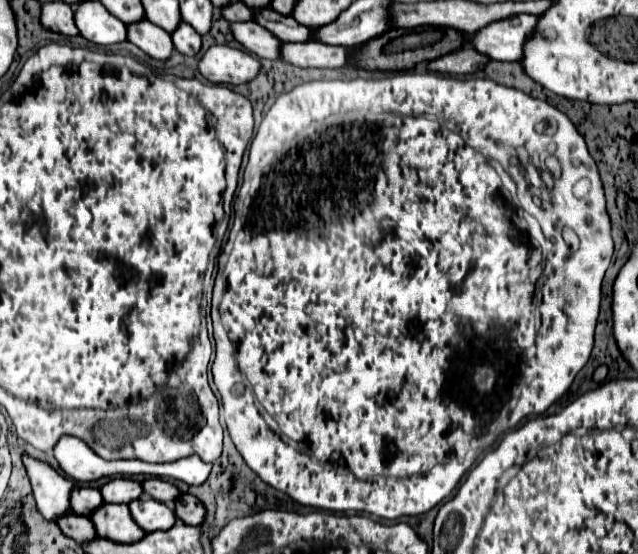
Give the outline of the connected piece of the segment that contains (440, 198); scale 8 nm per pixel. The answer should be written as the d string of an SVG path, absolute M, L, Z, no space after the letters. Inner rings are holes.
M397 71L397 73L389 73L389 75L385 75L385 77L377 77L377 79L351 79L351 81L307 81L307 83L301 83L301 85L297 85L297 87L295 87L295 89L291 89L291 91L289 91L289 93L281 93L281 95L279 95L279 97L277 97L277 101L275 101L275 103L273 103L273 107L271 107L271 109L269 109L269 111L267 111L267 115L265 115L265 119L263 119L263 121L261 121L261 125L259 125L259 131L257 131L257 135L255 135L255 139L253 139L253 143L251 143L251 149L249 149L249 161L247 161L247 167L245 167L245 173L243 173L243 185L241 185L241 191L239 191L239 203L237 203L237 201L235 201L235 217L237 217L237 215L239 215L239 217L241 217L241 221L243 221L243 225L241 225L241 229L239 229L239 233L237 233L237 237L235 237L235 243L233 243L233 251L231 251L231 255L229 255L229 261L227 261L227 267L225 267L225 273L227 273L227 281L229 281L229 285L227 285L227 291L225 291L225 295L223 295L223 301L221 301L221 307L219 307L219 311L221 311L221 323L223 323L223 329L221 329L221 327L215 327L215 339L217 339L217 357L215 357L215 361L213 361L213 365L212 365L212 369L211 369L211 371L212 371L212 374L213 374L213 383L215 383L215 387L216 387L216 388L217 388L217 391L218 391L218 393L219 393L219 397L220 397L220 402L221 402L221 405L222 405L222 416L223 416L223 419L224 419L224 421L225 421L225 425L227 425L227 431L229 431L229 435L231 435L231 439L233 439L233 443L235 443L235 447L237 447L237 451L239 451L239 453L241 453L241 457L243 457L243 459L245 459L245 463L247 463L247 465L249 465L249 467L251 467L251 469L253 469L253 471L255 471L255 473L257 473L257 475L259 475L259 477L261 477L261 479L263 479L263 481L265 481L265 483L267 483L267 485L271 485L271 487L275 487L275 489L279 489L279 491L283 491L283 493L287 493L287 495L289 495L289 497L291 497L291 499L293 499L293 501L297 501L297 503L301 503L301 505L307 505L307 507L317 507L317 509L319 509L319 510L322 510L322 511L328 511L328 512L332 512L332 513L338 513L338 514L354 514L354 513L364 513L364 514L366 514L366 513L369 513L369 515L371 515L371 516L372 516L372 517L374 517L374 518L376 518L376 519L383 519L383 517L385 517L385 519L386 519L386 520L389 520L389 521L394 521L394 520L397 520L397 519L398 519L398 518L400 518L400 517L401 517L401 515L423 515L423 513L427 513L427 511L431 511L431 509L433 509L433 507L435 507L435 505L437 505L437 503L441 503L441 501L443 501L443 499L445 499L445 497L449 497L449 495L451 495L451 491L453 491L453 489L455 489L455 487L457 487L457 485L459 485L459 481L461 481L461 477L463 477L463 475L465 475L465 473L467 473L467 469L469 469L469 467L471 467L471 465L473 465L473 461L475 461L475 459L477 459L477 455L479 455L479 453L481 453L481 451L483 451L483 449L487 449L487 447L491 447L491 445L493 445L493 443L495 443L495 439L493 439L493 441L491 441L491 437L497 437L497 435L499 435L499 433L493 433L493 435L491 435L491 425L493 425L493 421L495 421L495 419L497 419L497 415L499 415L499 411L501 411L501 407L503 407L503 405L504 405L504 406L507 406L507 407L503 407L503 409L505 409L505 410L506 410L506 409L508 409L508 403L509 403L509 399L511 399L511 385L513 385L513 383L517 383L517 386L516 386L516 387L515 387L515 389L516 389L516 390L515 390L515 392L514 392L514 394L515 394L515 393L516 393L516 395L517 395L517 396L516 396L516 397L518 397L518 399L519 399L519 405L517 405L517 407L519 407L519 409L516 409L516 410L515 410L515 411L514 411L514 417L513 417L513 416L510 416L510 415L509 415L509 417L508 417L508 418L509 418L509 421L508 421L508 426L509 426L509 428L511 428L511 427L512 427L512 425L513 425L513 423L514 423L514 424L515 424L515 425L516 425L516 424L517 424L517 426L518 426L518 425L519 425L519 424L520 424L520 422L518 422L518 423L517 423L517 422L516 422L516 419L517 419L517 418L519 418L519 419L521 419L521 421L522 421L522 420L523 420L523 417L524 417L524 418L526 418L526 417L529 417L529 415L541 415L541 413L543 413L543 411L545 411L545 409L547 409L547 407L549 407L549 405L551 405L551 403L555 403L555 401L557 401L557 399L559 399L559 397L561 397L561 395L563 395L563 393L565 393L565 391L567 391L567 389L569 389L569 385L571 385L571 383L573 383L573 379L575 379L575 375L577 375L577 373L579 373L579 371L581 371L581 369L583 369L583 367L585 367L585 363L587 363L587 359L589 359L589 355L591 355L591 349L593 349L593 331L595 331L595 323L597 323L597 315L599 315L599 301L601 301L601 281L603 281L603 275L605 275L605 269L607 269L607 267L609 267L609 263L611 263L611 255L613 255L613 239L611 239L611 225L609 225L609 215L607 215L607 211L605 211L605 193L603 193L603 185L601 185L601 179L599 179L599 173L597 173L597 165L593 165L593 159L591 159L591 157L589 157L589 151L587 151L587 145L585 145L585 141L583 141L583 137L581 137L581 135L579 135L579 133L577 133L577 129L575 129L575 125L573 125L573 123L571 123L571 121L569 121L569 117L567 117L567 115L563 115L563 113L559 113L559 111L557 111L557 109L555 109L555 107L551 107L551 105L549 105L549 103L545 103L545 101L539 101L539 99L533 99L533 97L529 97L529 95L525 95L525 93L523 93L523 91L519 91L519 89L511 89L511 87L505 87L505 85L499 85L499 83L495 83L495 81L489 81L489 79L465 79L465 81L463 81L463 79L455 79L455 77L449 77L449 75L439 75L439 73L433 73L433 71L427 71L427 73L413 73L413 71ZM502 119L505 119L505 123L507 123L507 127L503 127L503 125L502 125L502 127L501 127L501 124L502 124L502 122L501 122L501 121L502 121ZM472 141L477 141L477 143L479 143L479 145L481 145L481 149L483 149L483 151L485 151L485 155L481 155L481 153L479 153L479 151L475 151L475 149L474 149L474 148L473 148L473 147L472 147ZM521 141L527 141L527 153L529 153L529 155L531 155L531 153L533 153L533 151L543 151L543 149L545 149L545 145L547 145L547 143L555 143L555 153L553 153L553 155L555 155L555 157L557 157L557 159L559 159L559 161L561 161L561 167L563 167L563 173L561 173L561 177L559 177L559 179L555 179L555 181L553 181L553 196L552 196L552 202L551 202L551 203L549 203L549 207L544 207L544 209L543 209L543 208L542 208L542 207L538 207L538 206L536 206L536 204L535 204L535 203L534 203L534 201L533 201L533 198L532 198L532 195L531 195L531 193L530 193L530 192L529 192L529 189L526 189L526 188L525 188L525 183L521 183L521 181L525 181L525 179L523 179L523 178L524 178L524 175L525 175L525 168L524 168L524 169L523 169L523 168L522 168L522 167L521 167L521 165L522 165L522 164L521 164L521 163L520 163L520 162L519 162L519 160L518 160L518 159L519 159L519 157L517 157L517 145L521 145ZM507 173L508 173L508 174L509 174L509 175L510 175L510 176L511 176L511 177L512 177L512 178L513 178L513 180L514 180L514 181L515 181L515 184L516 184L516 185L515 185L515 187L514 187L514 189L513 189L513 191L511 191L511 189L510 189L510 188L512 188L512 187L511 187L511 186L510 186L510 185L509 185L509 186L507 186L507 185L504 185L504 184L502 184L502 180L501 180L501 178L508 178L508 179L509 179L509 178L511 178L511 177L510 177L510 176L509 176L509 175L508 175L508 174L507 174ZM577 179L589 179L589 181L591 181L591 189L589 189L589 193L587 193L587 195L585 195L585 197L581 197L581 199L577 199L577 197L575 197L575 195L573 195L573 185L575 185L575 181L577 181ZM517 216L518 216L518 218L520 218L520 219L521 219L521 221L522 221L522 222L523 222L523 225L521 225L521 227L519 227L519 224L518 224L518 222L517 222L517 223L515 223L515 221L518 221L518 220L517 220L517 219L518 219L518 218L517 218ZM564 227L571 227L571 229L573 229L573 231L575 231L575 233L577 233L577 235L579 235L579 239L581 239L581 245L579 245L579 251L575 251L575 253L573 253L573 251L569 251L569 247L568 247L568 246L567 246L567 244L566 244L566 243L565 243L565 241L564 241L564 239L563 239L563 236L562 236L562 231L563 231L563 228L564 228ZM528 229L529 229L529 234L530 234L530 235L531 235L531 237L533 237L533 238L534 238L534 239L535 239L535 238L537 238L537 237L538 237L538 236L540 236L540 235L542 235L542 233L544 233L544 234L545 234L545 240L546 240L546 243L545 243L545 251L541 251L541 249L539 249L539 245L540 245L540 244L536 244L536 243L535 243L535 242L533 242L533 241L531 241L531 237L530 237L530 236L529 236L529 234L528 234ZM540 278L542 278L542 280L543 280L543 301L541 301L541 329L539 329L539 333L537 333L537 331L535 331L535 321L533 321L533 311L535 311L535 305L533 305L533 293L535 293L535 283L537 283L537 281L538 281L538 280L539 280L539 279L540 279ZM533 333L537 333L537 339L535 339L535 345L537 345L537 355L535 355L535 363L531 363L531 365L529 365L529 369L527 369L527 367L523 367L523 361L525 361L525 355L527 355L527 349L529 349L529 347L531 347L531 345L533 345ZM260 409L261 409L261 410L263 410L263 409L265 409L265 411L266 411L266 412L267 412L267 413L268 413L268 414L269 414L269 415L271 415L271 417L273 417L273 419L275 419L275 421L277 421L277 425L278 425L278 429L277 429L277 430L276 430L276 431L273 431L273 429L269 429L269 425L268 425L268 424L267 424L267 423L266 423L266 421L265 421L265 419L264 419L264 417L263 417L263 416L262 416L262 415L261 415L261 410L260 410ZM469 453L473 453L473 457L471 457L471 459L469 459L469 457L467 457L467 455L469 455Z

